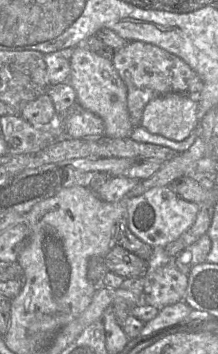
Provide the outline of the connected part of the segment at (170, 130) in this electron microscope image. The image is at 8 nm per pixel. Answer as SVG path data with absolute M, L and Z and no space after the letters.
M168 93L150 100L144 107L140 125L153 134L183 141L198 126L195 96Z

